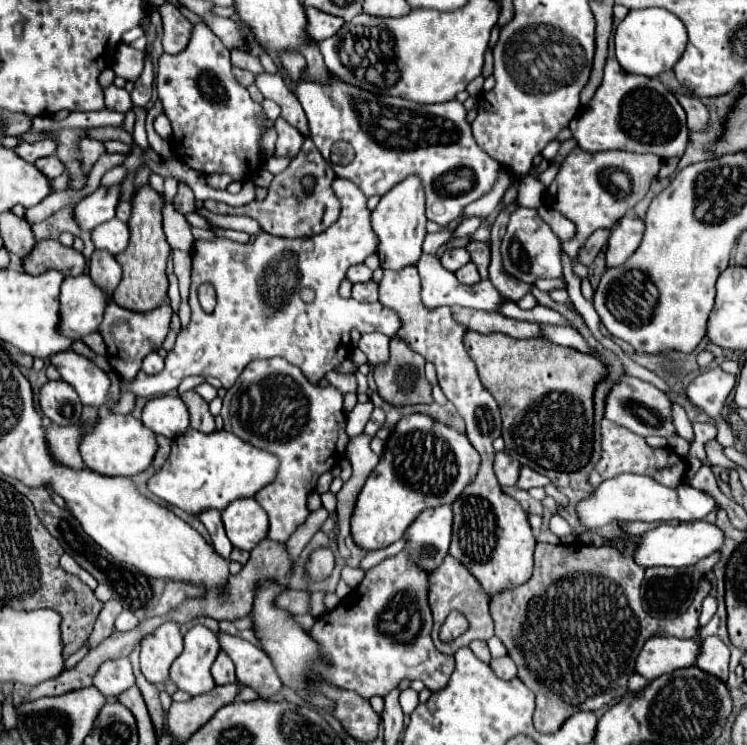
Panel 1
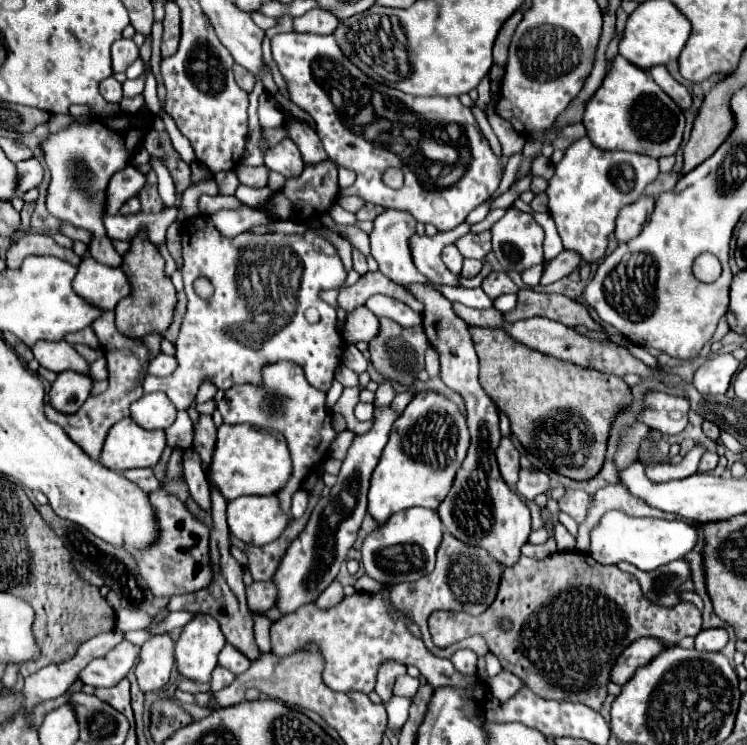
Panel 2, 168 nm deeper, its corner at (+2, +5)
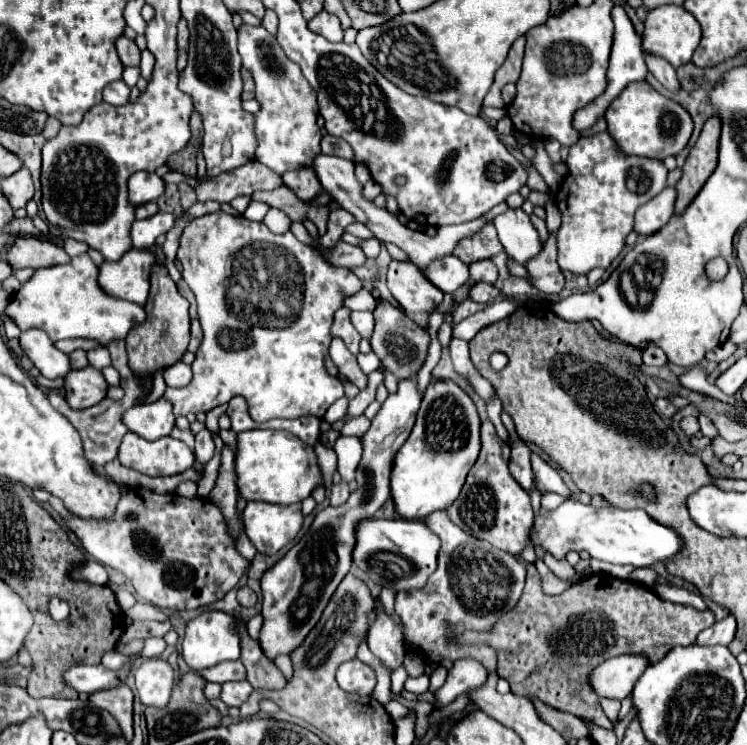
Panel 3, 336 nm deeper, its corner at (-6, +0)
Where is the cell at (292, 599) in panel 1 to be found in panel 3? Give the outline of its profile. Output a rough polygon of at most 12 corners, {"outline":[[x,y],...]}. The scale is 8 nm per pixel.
{"outline":[[250,587],[238,591],[238,601],[244,607],[254,607],[258,597]]}

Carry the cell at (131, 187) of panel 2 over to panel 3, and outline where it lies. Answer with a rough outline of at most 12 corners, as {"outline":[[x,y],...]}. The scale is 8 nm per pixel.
{"outline":[[138,171],[128,179],[128,201],[138,207],[164,193],[156,173]]}

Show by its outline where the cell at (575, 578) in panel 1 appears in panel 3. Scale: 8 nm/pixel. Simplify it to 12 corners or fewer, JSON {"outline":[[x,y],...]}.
{"outline":[[528,569],[492,629],[512,693],[612,727],[588,683],[606,659],[656,663],[714,625],[592,573],[560,595]]}

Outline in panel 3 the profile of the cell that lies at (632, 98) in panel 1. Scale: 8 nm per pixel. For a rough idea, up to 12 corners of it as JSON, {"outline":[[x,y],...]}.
{"outline":[[648,81],[630,83],[604,117],[622,153],[678,155],[690,113]]}

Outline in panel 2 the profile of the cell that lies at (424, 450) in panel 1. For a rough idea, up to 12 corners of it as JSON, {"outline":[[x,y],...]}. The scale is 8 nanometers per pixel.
{"outline":[[418,392],[372,474],[378,524],[436,510],[466,458],[458,406]]}

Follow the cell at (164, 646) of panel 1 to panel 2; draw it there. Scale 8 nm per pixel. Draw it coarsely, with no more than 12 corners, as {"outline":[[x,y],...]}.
{"outline":[[150,638],[134,668],[144,694],[168,684],[174,642]]}

